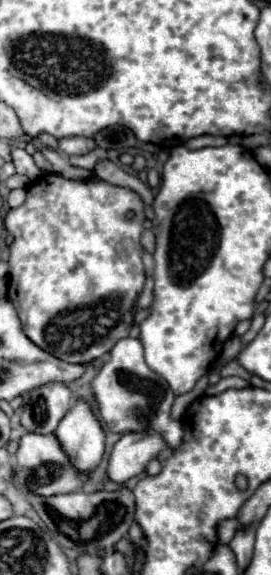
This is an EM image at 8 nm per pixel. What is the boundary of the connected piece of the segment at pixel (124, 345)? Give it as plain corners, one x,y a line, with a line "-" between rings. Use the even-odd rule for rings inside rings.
124,338
114,344
110,350
108,362
102,366
98,376
92,382
92,390
98,402
102,420
112,432
160,432
168,446
176,450
182,444
184,430
178,420
170,418
170,406
174,394
168,388
168,382
152,372
144,360
144,346
138,338

